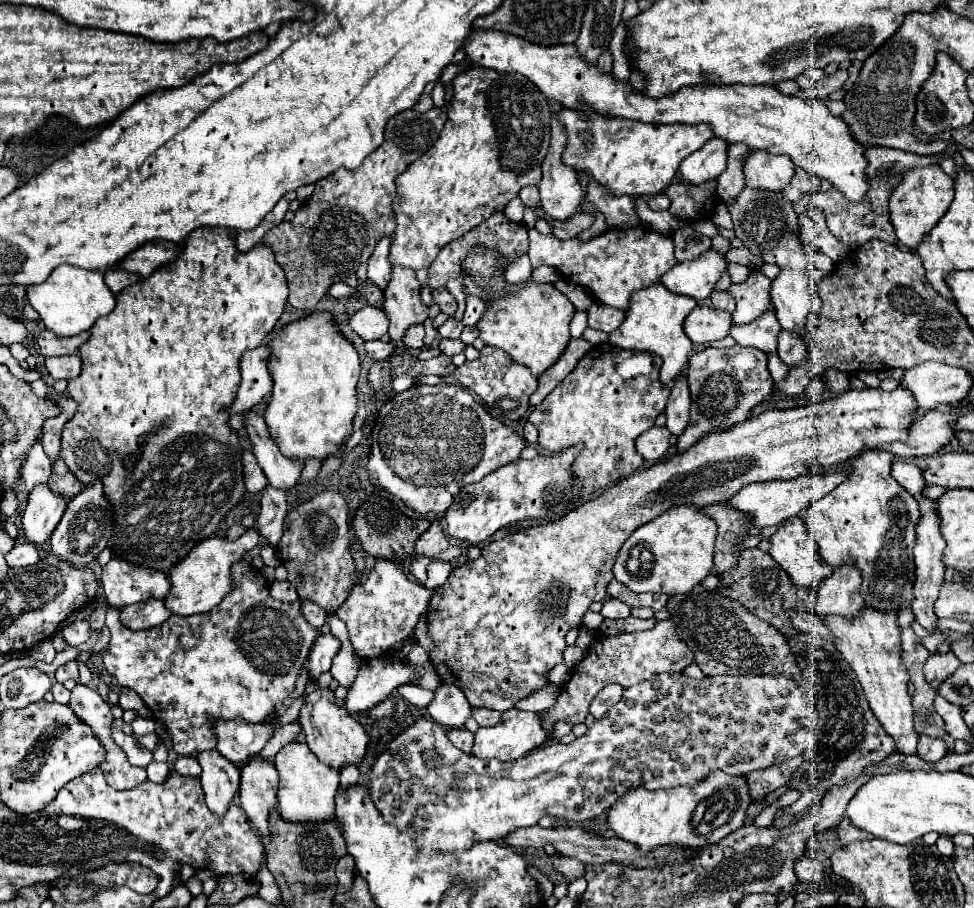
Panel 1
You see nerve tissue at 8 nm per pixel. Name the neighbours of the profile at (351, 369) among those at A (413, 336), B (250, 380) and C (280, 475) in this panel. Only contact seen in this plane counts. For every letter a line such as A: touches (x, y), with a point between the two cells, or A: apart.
A: apart
B: touches (269, 372)
C: touches (276, 443)

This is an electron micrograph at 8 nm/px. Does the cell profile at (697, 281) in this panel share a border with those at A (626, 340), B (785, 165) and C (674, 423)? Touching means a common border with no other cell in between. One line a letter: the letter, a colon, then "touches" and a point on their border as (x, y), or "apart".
A: touches (678, 294)
B: apart
C: apart

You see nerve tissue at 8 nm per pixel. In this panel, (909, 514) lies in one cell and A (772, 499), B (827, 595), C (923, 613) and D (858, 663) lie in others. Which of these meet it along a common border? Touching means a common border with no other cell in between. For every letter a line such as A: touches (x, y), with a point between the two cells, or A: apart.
A: touches (831, 490)
B: touches (860, 576)
C: touches (913, 550)
D: touches (879, 610)

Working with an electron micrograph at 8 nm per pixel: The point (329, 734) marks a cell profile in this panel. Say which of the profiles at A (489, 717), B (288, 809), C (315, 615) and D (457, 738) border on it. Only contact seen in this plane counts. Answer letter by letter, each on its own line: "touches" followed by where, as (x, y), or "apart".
A: apart
B: touches (318, 757)
C: apart
D: apart

